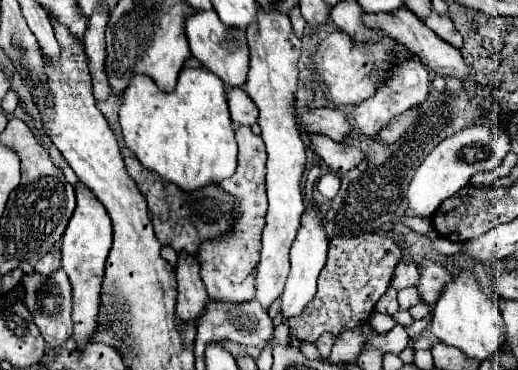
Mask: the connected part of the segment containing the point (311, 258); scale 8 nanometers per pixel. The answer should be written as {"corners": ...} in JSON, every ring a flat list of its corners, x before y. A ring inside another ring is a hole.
{"corners":[[312,203,302,213,300,231,298,231,294,243,292,243,292,249,290,249,292,267,290,267,290,275,288,275,284,293,282,293,282,315,284,315,284,319,300,315,304,311,304,307,314,299,318,275,320,275,322,267,326,265,326,253,328,253,328,237,326,237,326,231,324,231,320,207,316,203]]}

